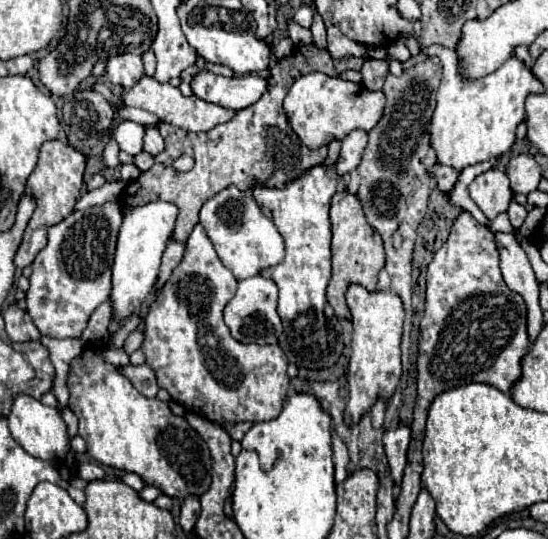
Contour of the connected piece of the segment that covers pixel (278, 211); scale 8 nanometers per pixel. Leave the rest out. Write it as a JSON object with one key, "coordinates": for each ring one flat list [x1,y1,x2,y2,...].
{"coordinates":[[314,166,302,178,286,184,282,190,276,190,276,188,254,188,252,190,254,200,272,212,272,222,276,224,276,228,280,230,280,234,286,242,284,260,262,272,264,278,272,278,276,282,276,286,280,288,278,314,282,318,284,332,278,338,278,344,292,364,296,364,298,368,308,368,308,370,332,368,344,348,340,322,336,320,334,312,324,312,326,310,326,286,330,282,330,238,332,238,328,210,330,210,330,200,338,190,338,184,340,184,340,176,336,174,334,166,332,168]]}

